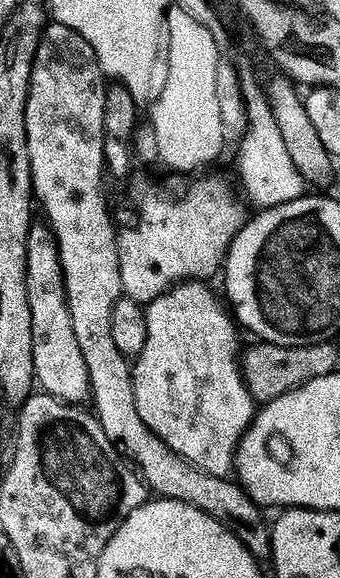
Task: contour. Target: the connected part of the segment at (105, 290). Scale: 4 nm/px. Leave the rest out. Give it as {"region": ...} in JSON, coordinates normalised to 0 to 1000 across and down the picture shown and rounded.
{"region":[[[162,36],[138,38],[121,55],[115,81],[103,88],[82,149],[71,197],[79,265],[91,285],[97,343],[115,363],[121,358],[132,372],[126,377],[150,394],[174,431],[174,452],[185,465],[188,498],[197,503],[218,583],[229,583],[229,604],[241,604],[241,625],[253,625],[268,709],[300,735],[300,749],[312,749],[341,782],[365,789],[397,810],[450,858],[535,867],[547,874],[571,874],[571,881],[594,881],[594,888],[629,894],[629,901],[676,915],[676,922],[688,922],[688,929],[700,929],[700,936],[724,943],[724,950],[753,969],[797,969],[800,922],[791,900],[776,900],[779,886],[721,855],[703,834],[653,822],[606,818],[544,798],[535,789],[512,785],[453,747],[426,739],[418,721],[406,721],[406,708],[394,701],[400,673],[388,635],[371,616],[347,604],[347,597],[335,597],[335,583],[324,578],[332,528],[356,516],[362,503],[356,474],[347,469],[341,394],[335,396],[318,358],[291,336],[309,291],[303,213],[315,149],[312,131],[285,112],[274,81],[203,45]]]}

